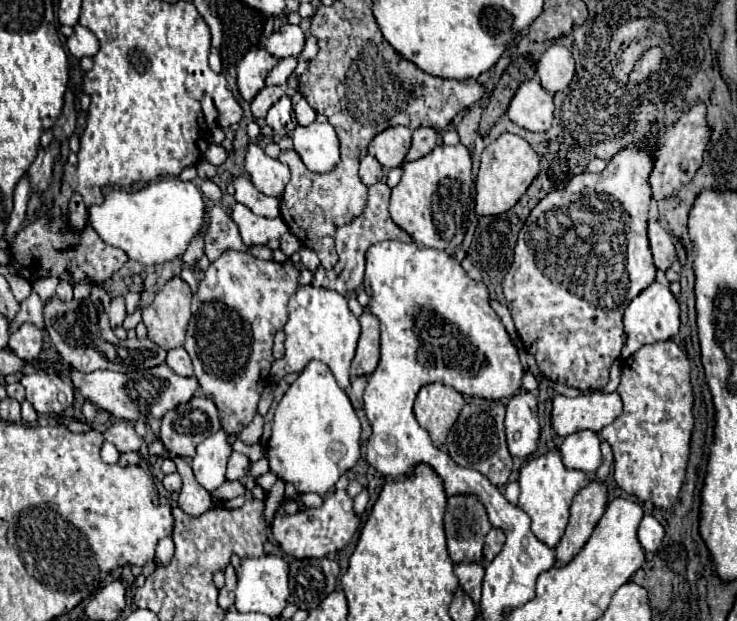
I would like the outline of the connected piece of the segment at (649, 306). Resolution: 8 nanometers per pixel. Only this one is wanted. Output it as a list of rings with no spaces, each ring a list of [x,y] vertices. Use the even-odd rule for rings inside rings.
[[[653,282],[651,286],[647,286],[637,298],[631,300],[631,304],[625,308],[625,336],[627,342],[623,346],[621,358],[629,358],[633,352],[637,352],[641,346],[645,344],[653,344],[653,342],[661,342],[661,340],[669,340],[671,336],[675,336],[679,332],[679,304],[675,300],[675,296],[669,290],[669,284],[661,284],[661,282]]]

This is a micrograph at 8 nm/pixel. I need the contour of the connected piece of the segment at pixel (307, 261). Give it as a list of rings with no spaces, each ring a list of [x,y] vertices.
[[[303,248],[299,254],[301,254],[301,262],[303,262],[303,266],[305,266],[305,268],[309,268],[311,272],[315,272],[315,270],[319,268],[319,264],[321,264],[321,262],[319,262],[317,254],[315,254],[311,248]]]

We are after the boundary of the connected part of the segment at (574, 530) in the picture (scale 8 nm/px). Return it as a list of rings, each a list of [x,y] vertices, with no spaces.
[[[591,480],[573,500],[571,518],[555,546],[555,568],[569,564],[589,540],[593,528],[607,508],[607,486]]]

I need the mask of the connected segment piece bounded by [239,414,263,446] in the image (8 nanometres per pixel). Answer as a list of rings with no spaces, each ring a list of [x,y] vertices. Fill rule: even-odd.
[[[257,414],[255,418],[253,418],[253,422],[239,434],[239,438],[245,442],[245,444],[255,444],[255,442],[259,442],[259,436],[261,436],[261,432],[263,432],[263,416],[261,414]]]

